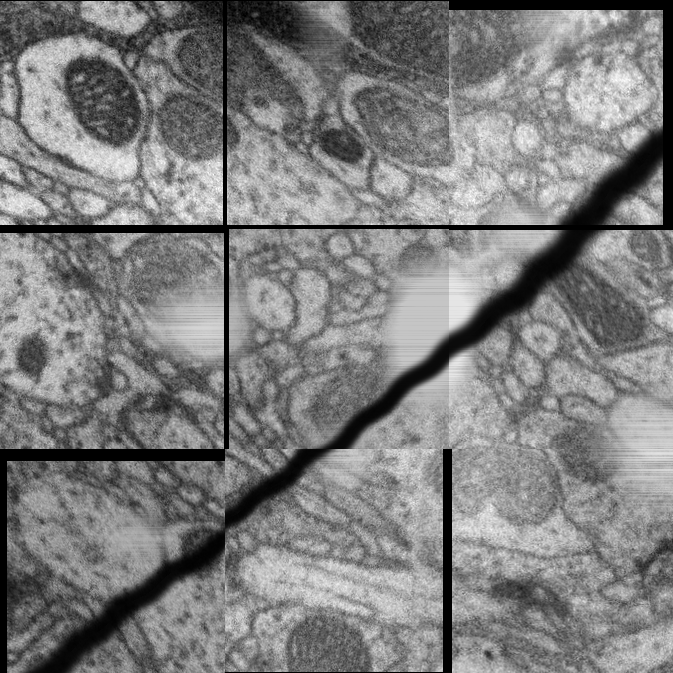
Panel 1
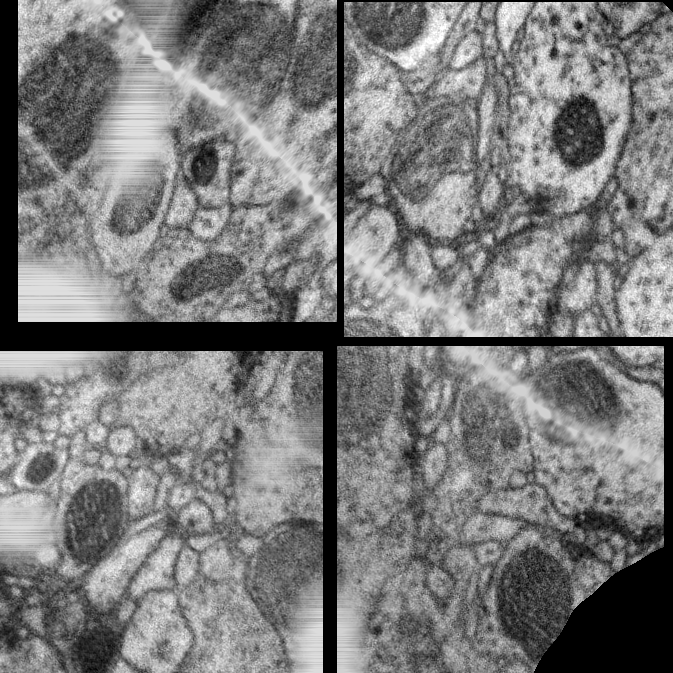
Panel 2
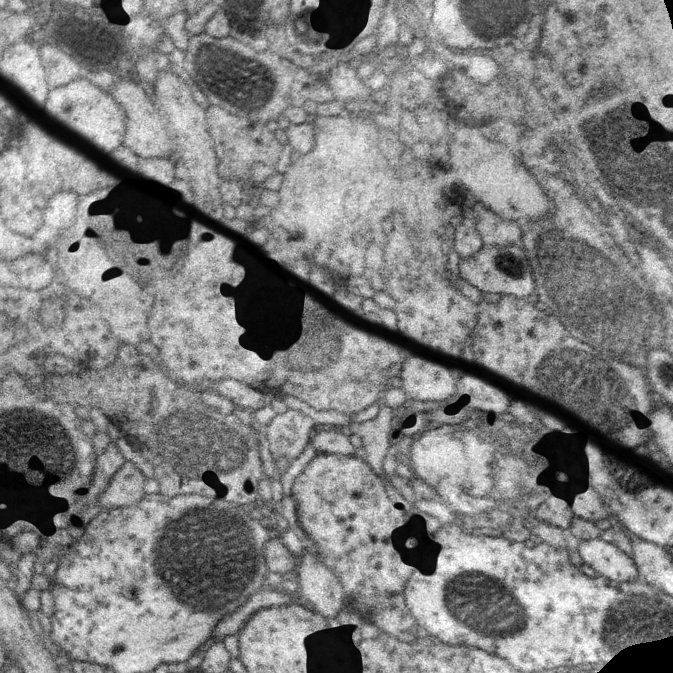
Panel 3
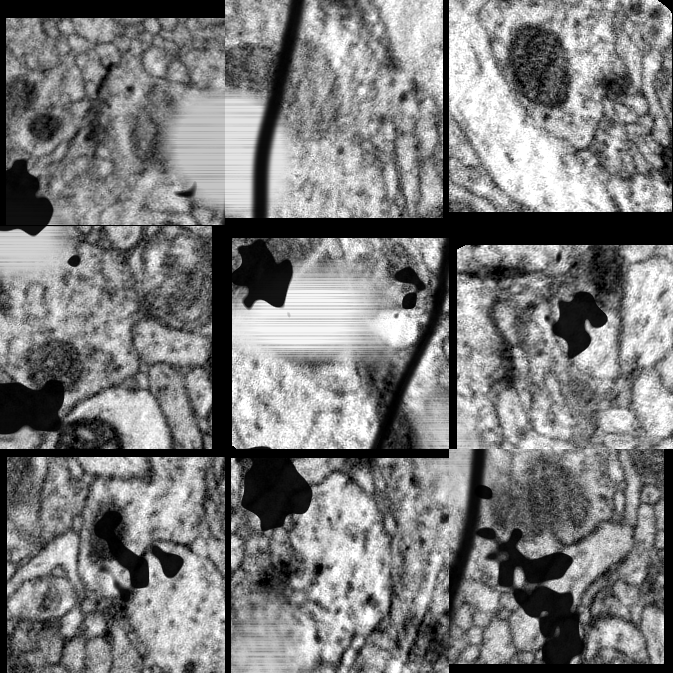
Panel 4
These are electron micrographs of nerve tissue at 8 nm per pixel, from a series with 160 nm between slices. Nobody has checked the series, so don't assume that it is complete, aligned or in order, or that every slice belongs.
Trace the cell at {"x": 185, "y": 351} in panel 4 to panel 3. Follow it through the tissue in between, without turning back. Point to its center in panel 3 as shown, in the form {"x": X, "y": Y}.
{"x": 556, "y": 510}

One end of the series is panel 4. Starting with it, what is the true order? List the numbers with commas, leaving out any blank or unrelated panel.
4, 1, 2, 3

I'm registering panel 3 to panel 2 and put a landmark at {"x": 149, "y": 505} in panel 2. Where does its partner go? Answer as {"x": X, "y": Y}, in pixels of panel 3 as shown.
{"x": 227, "y": 143}

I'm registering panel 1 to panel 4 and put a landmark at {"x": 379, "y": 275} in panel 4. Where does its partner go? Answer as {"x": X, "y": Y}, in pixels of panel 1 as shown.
{"x": 398, "y": 121}

